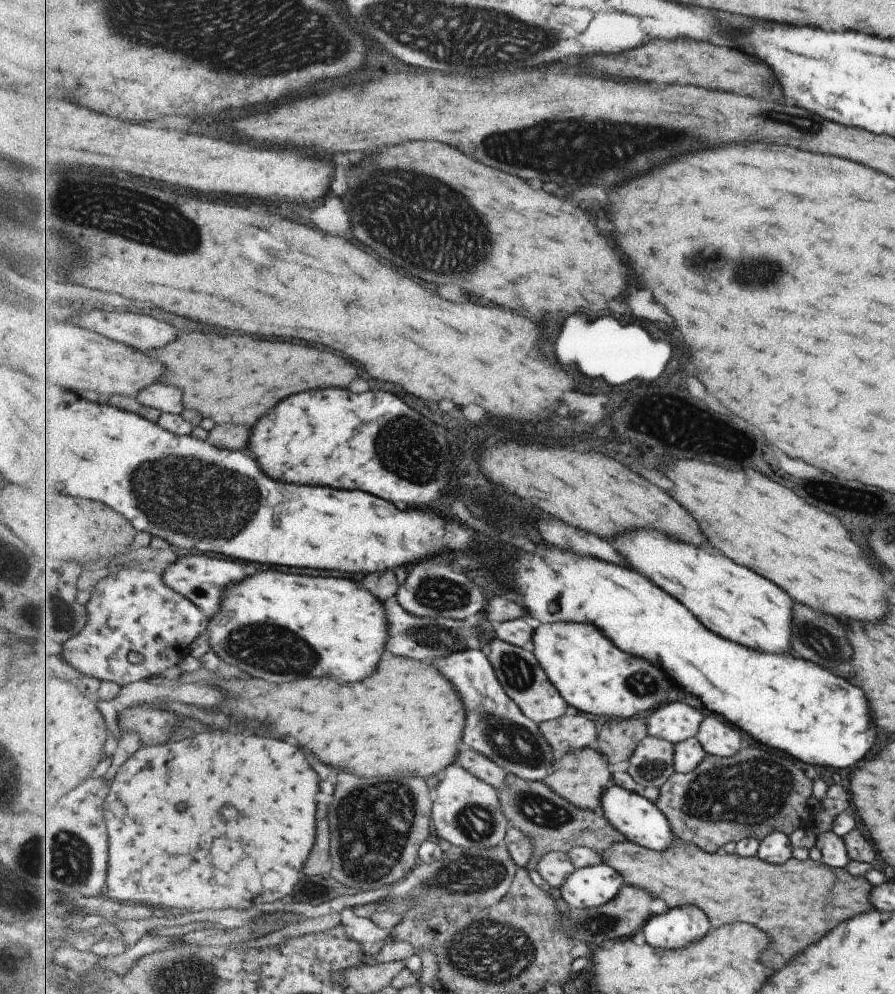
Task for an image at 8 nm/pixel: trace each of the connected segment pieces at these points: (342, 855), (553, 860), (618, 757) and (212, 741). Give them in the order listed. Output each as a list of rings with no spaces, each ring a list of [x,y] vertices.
[[[339,770],[339,784],[334,788],[333,802],[329,804],[332,849],[329,874],[353,890],[379,890],[401,882],[419,863],[419,850],[433,834],[431,812],[434,809],[433,791],[423,777],[391,775],[363,777]]]
[[[563,851],[548,852],[537,865],[537,871],[546,886],[549,889],[553,888],[553,892],[558,891],[576,869],[571,856]]]
[[[629,718],[605,722],[594,747],[611,763],[627,762],[635,748],[647,737],[647,719]]]
[[[229,730],[229,732],[203,732],[203,734],[197,734],[197,736],[187,738],[187,740],[181,740],[181,742],[165,743],[165,746],[144,746],[131,760],[127,760],[127,762],[119,768],[114,775],[113,786],[111,786],[111,802],[115,804],[115,810],[117,810],[119,814],[115,816],[115,820],[117,820],[115,824],[111,824],[111,814],[107,814],[107,828],[109,828],[108,834],[110,835],[110,868],[108,869],[107,889],[104,893],[104,897],[113,898],[124,903],[130,903],[131,901],[140,903],[147,900],[146,905],[151,906],[153,909],[157,909],[161,906],[177,909],[175,906],[179,906],[179,910],[185,911],[185,908],[189,908],[189,910],[195,912],[201,910],[223,910],[223,908],[247,910],[247,908],[255,906],[255,904],[271,903],[275,900],[281,901],[285,896],[293,894],[293,890],[297,888],[297,884],[299,884],[299,874],[303,872],[305,862],[307,862],[307,858],[309,858],[309,854],[311,854],[311,850],[313,850],[313,846],[315,846],[315,834],[317,834],[317,818],[315,818],[315,814],[317,814],[317,792],[319,792],[319,790],[319,776],[317,776],[317,772],[309,766],[309,760],[305,758],[305,754],[303,754],[299,748],[295,748],[295,746],[283,742],[283,740],[277,740],[277,738],[269,738],[269,736],[247,736],[247,734],[243,734],[243,732],[233,732],[233,730]]]

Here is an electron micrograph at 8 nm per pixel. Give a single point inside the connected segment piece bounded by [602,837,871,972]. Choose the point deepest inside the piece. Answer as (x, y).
(729, 888)

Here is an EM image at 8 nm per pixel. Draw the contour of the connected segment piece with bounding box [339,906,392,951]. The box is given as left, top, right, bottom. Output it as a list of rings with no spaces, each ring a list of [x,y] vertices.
[[[346,906],[339,912],[340,924],[347,938],[363,944],[363,948],[367,951],[372,944],[390,939],[392,930],[377,926],[373,920],[369,920],[367,917],[356,916],[351,908],[350,906]]]

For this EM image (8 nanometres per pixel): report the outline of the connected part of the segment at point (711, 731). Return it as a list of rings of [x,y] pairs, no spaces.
[[[713,716],[703,718],[703,723],[696,737],[699,742],[703,743],[703,748],[708,754],[721,758],[735,756],[743,746],[741,734],[731,724],[717,720]]]

